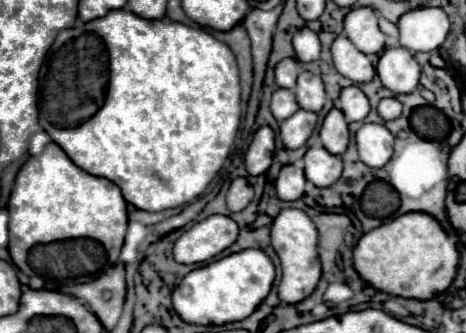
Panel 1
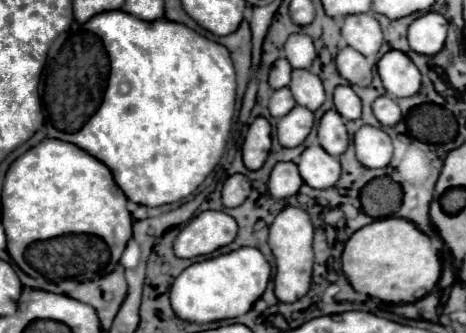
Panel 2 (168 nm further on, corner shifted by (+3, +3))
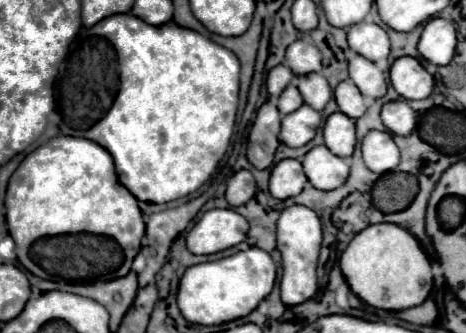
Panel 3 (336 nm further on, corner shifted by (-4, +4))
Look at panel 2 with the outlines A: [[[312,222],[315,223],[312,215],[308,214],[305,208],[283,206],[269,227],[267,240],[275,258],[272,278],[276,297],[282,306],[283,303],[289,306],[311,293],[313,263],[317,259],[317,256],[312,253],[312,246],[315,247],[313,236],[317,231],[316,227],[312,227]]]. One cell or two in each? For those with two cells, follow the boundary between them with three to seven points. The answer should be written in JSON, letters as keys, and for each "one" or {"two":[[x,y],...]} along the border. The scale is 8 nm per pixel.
{"A":"one"}

